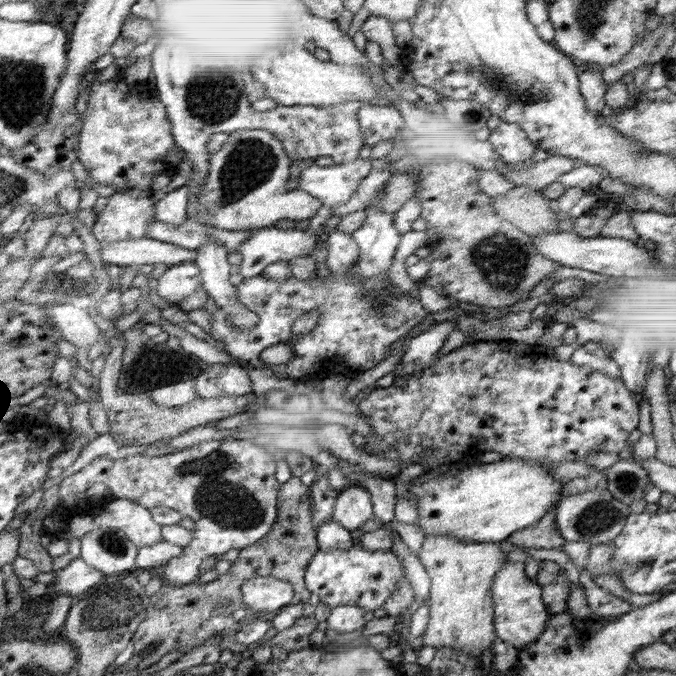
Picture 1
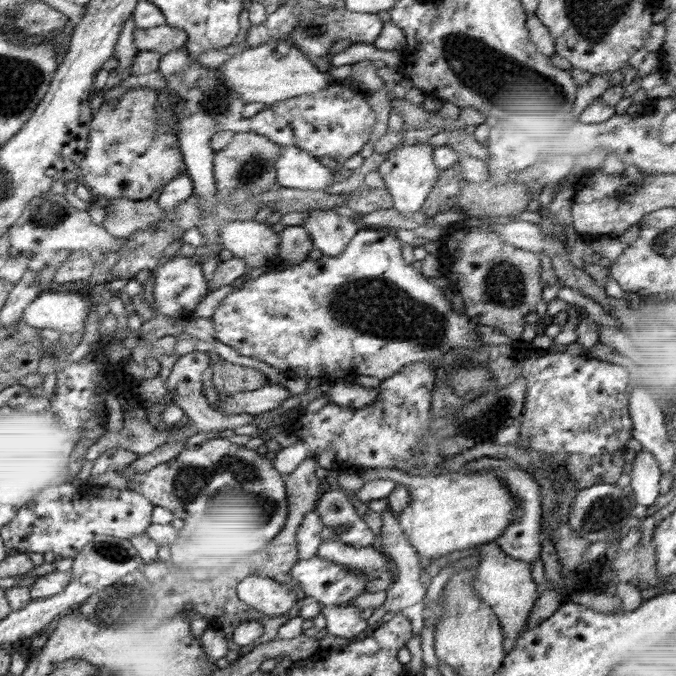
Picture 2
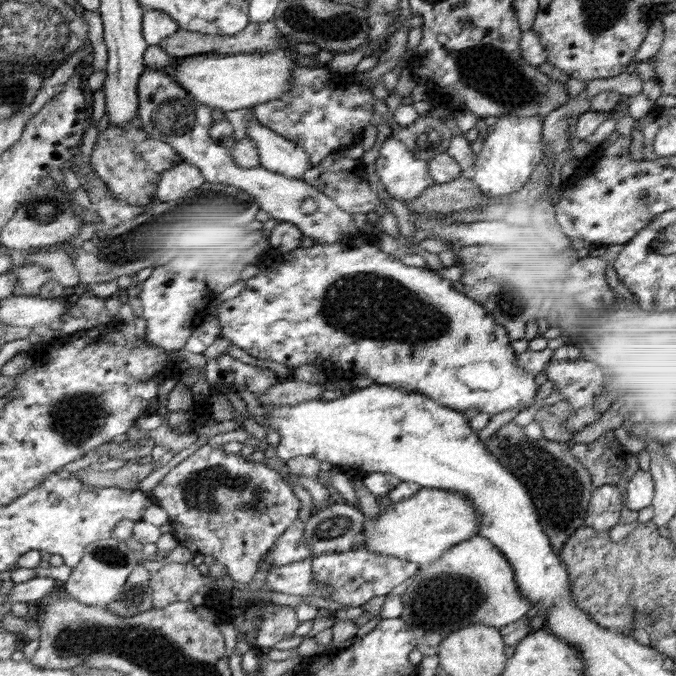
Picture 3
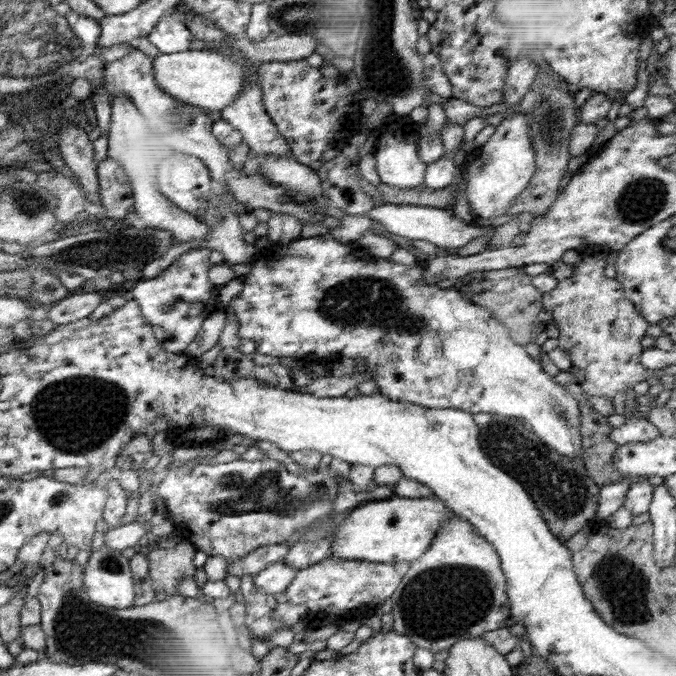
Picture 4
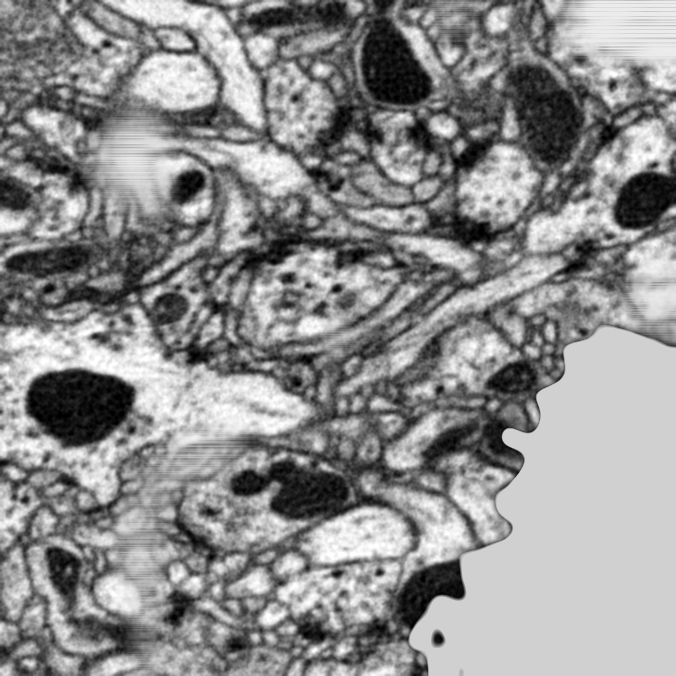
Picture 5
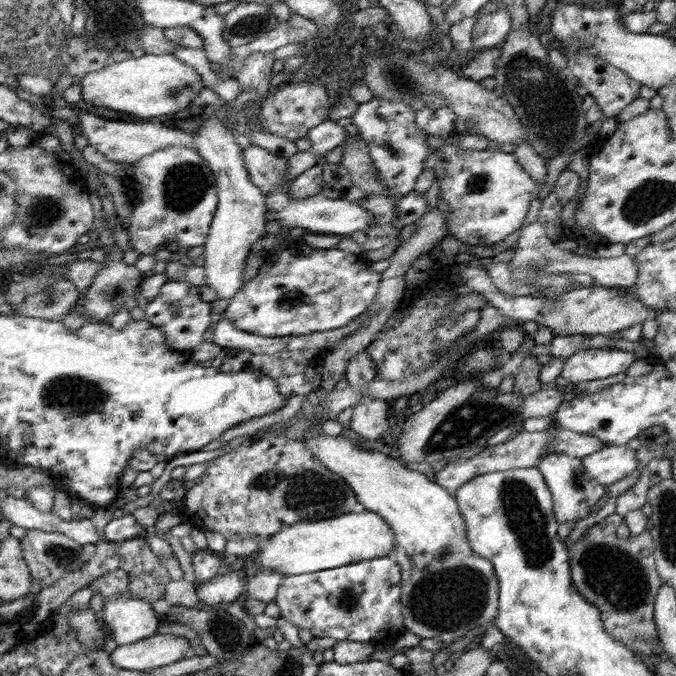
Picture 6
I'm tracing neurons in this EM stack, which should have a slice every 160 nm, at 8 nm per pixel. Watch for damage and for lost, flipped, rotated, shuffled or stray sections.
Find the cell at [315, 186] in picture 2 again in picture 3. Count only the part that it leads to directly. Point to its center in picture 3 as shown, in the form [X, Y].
[284, 157]

